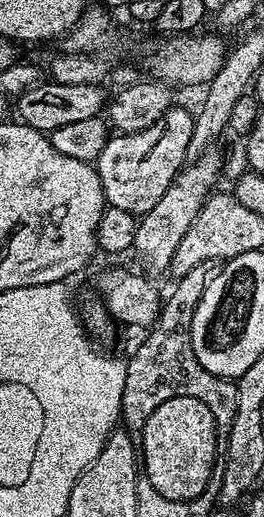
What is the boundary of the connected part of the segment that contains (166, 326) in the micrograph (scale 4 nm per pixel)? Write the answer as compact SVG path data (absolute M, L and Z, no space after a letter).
M202 260L198 268L190 268L190 272L175 279L176 287L161 301L155 324L145 333L148 335L133 352L132 359L129 357L126 362L126 388L122 392L120 409L123 429L140 432L144 421L160 402L171 397L192 396L210 408L216 422L218 443L227 443L228 431L234 424L238 408L236 382L206 372L206 368L198 364L198 356L194 356L192 343L192 317L198 308L198 300L202 300L202 292L207 288L208 281L220 271L221 265L221 260Z

